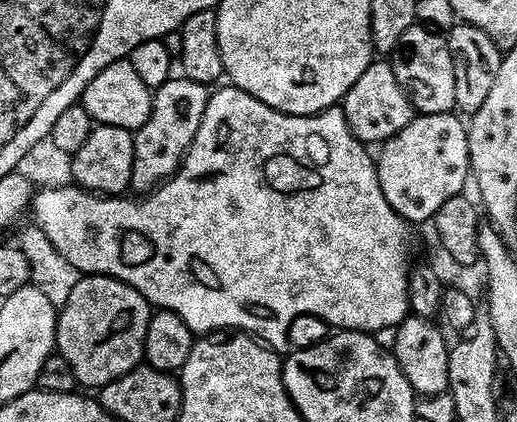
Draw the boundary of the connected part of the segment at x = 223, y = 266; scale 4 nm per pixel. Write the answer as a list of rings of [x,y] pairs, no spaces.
[[[233,86],[225,87],[219,92],[211,91],[200,130],[186,151],[181,166],[153,192],[134,198],[138,200],[129,200],[129,195],[126,194],[99,196],[77,186],[43,187],[35,191],[32,197],[33,223],[82,274],[115,276],[117,280],[123,280],[125,284],[133,286],[146,299],[146,303],[155,309],[184,318],[184,322],[195,334],[219,330],[249,332],[263,344],[278,350],[282,343],[287,343],[289,326],[298,315],[319,316],[331,329],[347,332],[379,334],[385,328],[397,329],[410,312],[408,278],[412,267],[409,256],[411,225],[396,210],[392,210],[388,198],[384,198],[378,181],[378,166],[371,149],[352,134],[341,107],[325,108],[316,116],[289,116],[286,112],[252,98],[252,94],[244,90]]]

